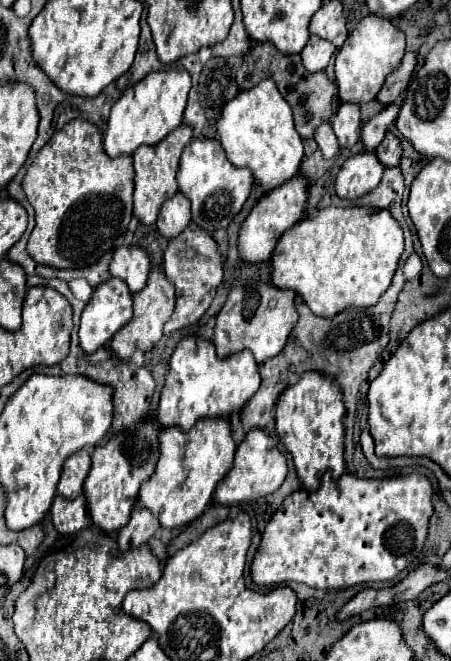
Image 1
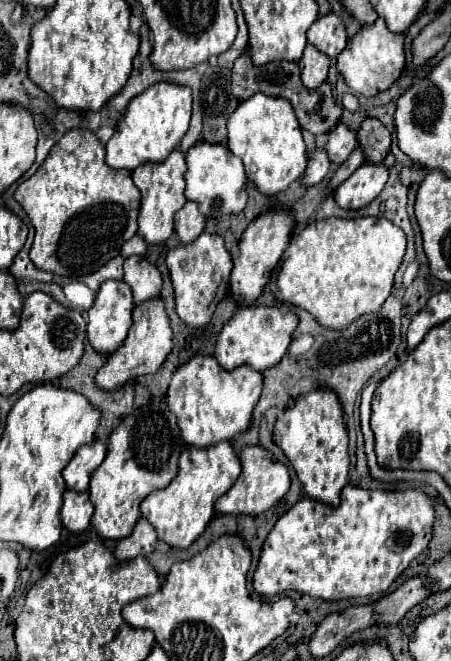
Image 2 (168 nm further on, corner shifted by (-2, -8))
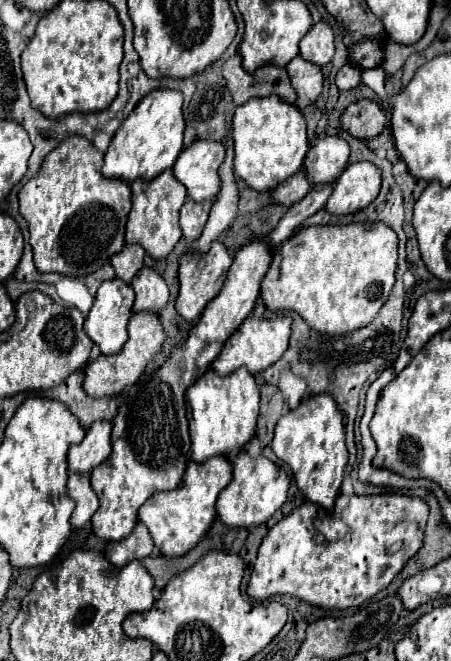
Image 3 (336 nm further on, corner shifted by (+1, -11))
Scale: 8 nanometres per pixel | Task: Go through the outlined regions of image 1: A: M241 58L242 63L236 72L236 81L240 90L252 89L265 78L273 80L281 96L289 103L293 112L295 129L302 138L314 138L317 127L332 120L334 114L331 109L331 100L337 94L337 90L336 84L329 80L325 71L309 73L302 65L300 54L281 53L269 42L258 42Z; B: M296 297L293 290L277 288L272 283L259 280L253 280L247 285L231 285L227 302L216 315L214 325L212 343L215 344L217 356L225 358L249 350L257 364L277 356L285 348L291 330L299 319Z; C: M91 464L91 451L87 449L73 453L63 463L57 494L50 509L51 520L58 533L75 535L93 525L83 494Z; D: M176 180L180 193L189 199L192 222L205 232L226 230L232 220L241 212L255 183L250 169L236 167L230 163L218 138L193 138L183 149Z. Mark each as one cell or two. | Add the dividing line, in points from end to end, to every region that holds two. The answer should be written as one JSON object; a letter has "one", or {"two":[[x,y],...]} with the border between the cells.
{"A":"one","B":"one","C":{"two":[[57,494],[67,498],[74,498],[82,494]]},"D":"one"}

